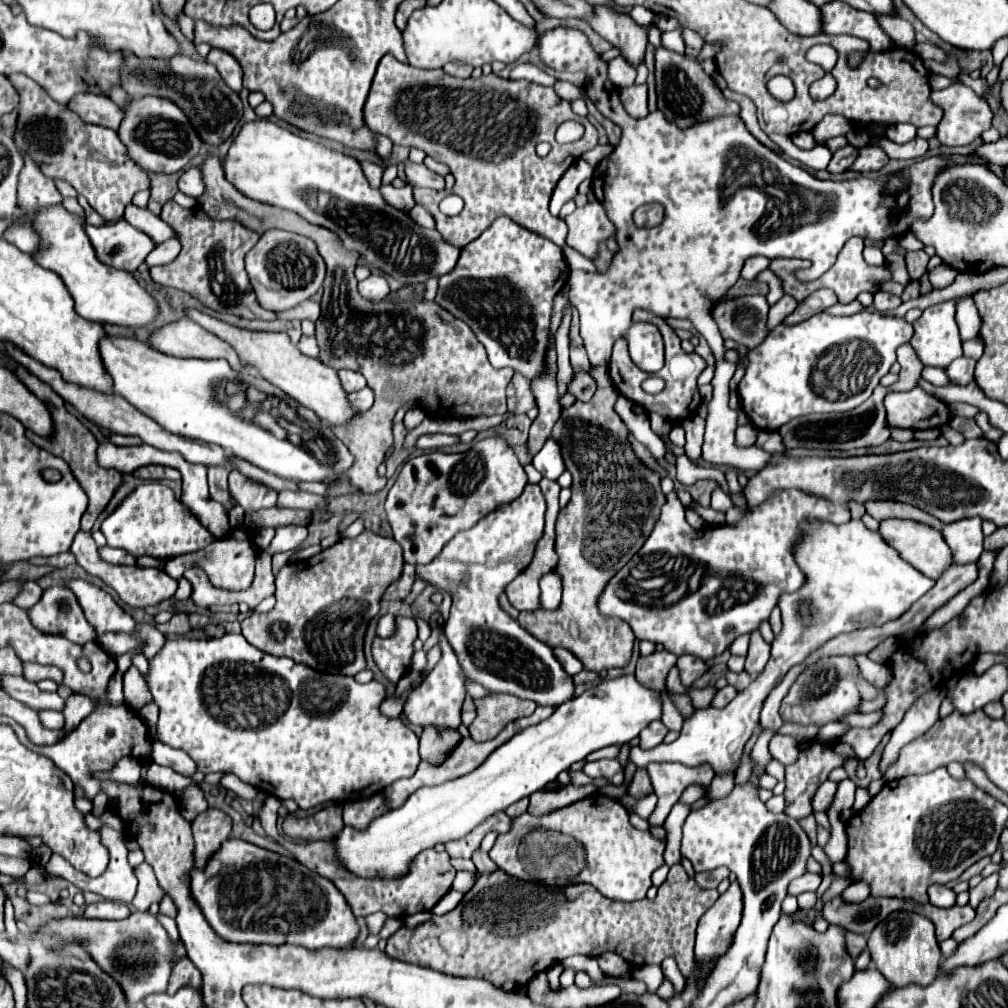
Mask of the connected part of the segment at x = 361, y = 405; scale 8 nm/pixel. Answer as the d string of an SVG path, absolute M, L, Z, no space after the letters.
M363 388L359 392L351 392L347 398L357 410L369 410L373 406L373 392L371 392L371 388Z

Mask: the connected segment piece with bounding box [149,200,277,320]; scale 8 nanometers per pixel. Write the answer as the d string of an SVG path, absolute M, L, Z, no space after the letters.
M169 200L163 206L161 218L175 230L183 248L173 262L165 266L153 266L149 270L153 282L183 290L215 312L235 314L247 320L259 320L259 318L275 320L277 318L275 312L265 310L259 304L251 288L249 276L245 272L245 256L259 242L259 234L243 228L237 222L215 222L199 206L185 210L173 200Z

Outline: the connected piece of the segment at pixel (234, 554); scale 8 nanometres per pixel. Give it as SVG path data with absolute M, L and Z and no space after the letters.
M223 538L223 540L217 540L217 542L209 544L207 548L200 551L167 559L164 570L169 576L178 580L183 577L184 572L189 567L198 566L207 574L207 578L211 580L211 584L215 588L237 592L237 590L251 586L253 570L255 570L255 556L257 556L257 550L255 550L253 542L249 542L249 540L247 542L235 542L235 540Z

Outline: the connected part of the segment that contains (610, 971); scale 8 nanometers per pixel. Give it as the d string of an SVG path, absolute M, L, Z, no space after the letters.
M605 952L603 956L597 958L599 962L599 968L607 974L607 976L619 976L619 974L625 974L629 972L629 964L625 960L621 960L621 956L615 956L613 952Z

